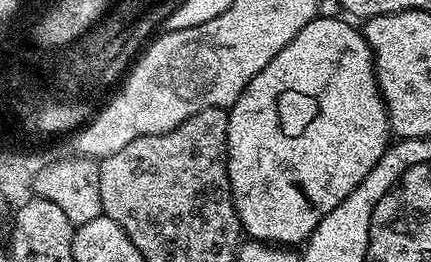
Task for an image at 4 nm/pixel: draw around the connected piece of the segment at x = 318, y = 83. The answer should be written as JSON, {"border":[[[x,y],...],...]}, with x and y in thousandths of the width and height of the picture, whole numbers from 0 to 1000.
{"border":[[[735,61],[715,84],[710,107],[701,107],[691,137],[682,137],[682,153],[673,153],[673,168],[664,168],[664,183],[654,183],[654,198],[645,198],[636,229],[626,229],[626,244],[617,244],[617,260],[608,260],[608,275],[599,275],[599,290],[580,305],[575,332],[529,420],[529,668],[548,817],[557,832],[564,889],[578,912],[601,916],[615,931],[703,927],[733,878],[733,859],[766,809],[775,809],[775,794],[784,794],[784,779],[794,779],[794,763],[803,763],[803,748],[812,748],[812,733],[821,733],[831,702],[840,702],[845,676],[872,637],[877,611],[905,553],[900,424],[889,374],[882,370],[882,336],[872,324],[863,187],[854,179],[854,156],[842,126],[828,103],[824,115],[814,99],[814,80],[789,69]]]}

